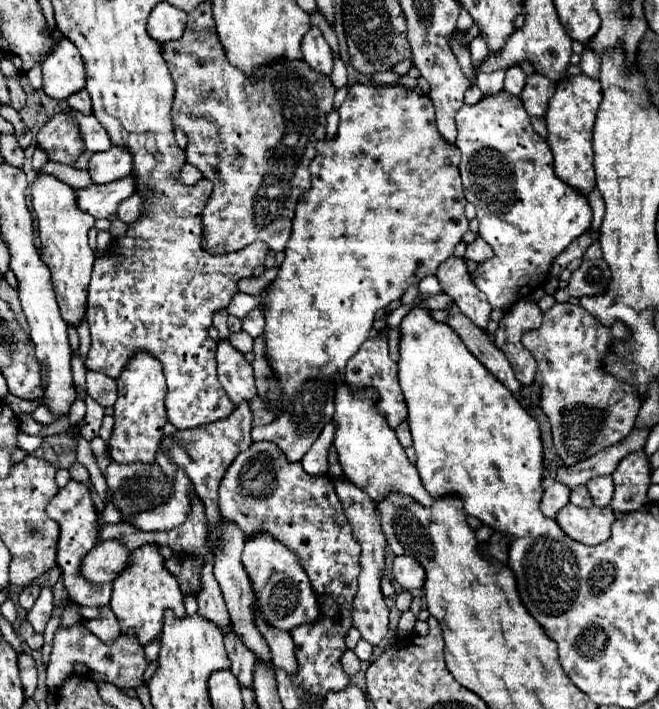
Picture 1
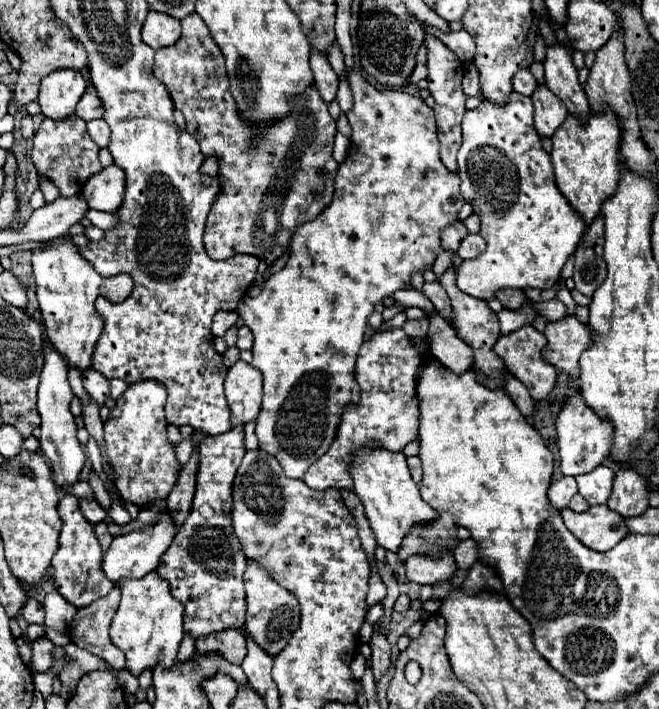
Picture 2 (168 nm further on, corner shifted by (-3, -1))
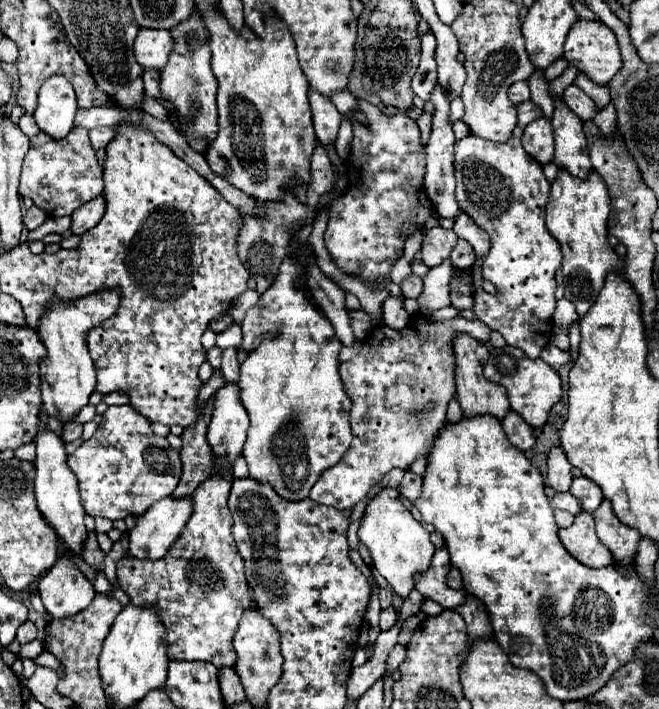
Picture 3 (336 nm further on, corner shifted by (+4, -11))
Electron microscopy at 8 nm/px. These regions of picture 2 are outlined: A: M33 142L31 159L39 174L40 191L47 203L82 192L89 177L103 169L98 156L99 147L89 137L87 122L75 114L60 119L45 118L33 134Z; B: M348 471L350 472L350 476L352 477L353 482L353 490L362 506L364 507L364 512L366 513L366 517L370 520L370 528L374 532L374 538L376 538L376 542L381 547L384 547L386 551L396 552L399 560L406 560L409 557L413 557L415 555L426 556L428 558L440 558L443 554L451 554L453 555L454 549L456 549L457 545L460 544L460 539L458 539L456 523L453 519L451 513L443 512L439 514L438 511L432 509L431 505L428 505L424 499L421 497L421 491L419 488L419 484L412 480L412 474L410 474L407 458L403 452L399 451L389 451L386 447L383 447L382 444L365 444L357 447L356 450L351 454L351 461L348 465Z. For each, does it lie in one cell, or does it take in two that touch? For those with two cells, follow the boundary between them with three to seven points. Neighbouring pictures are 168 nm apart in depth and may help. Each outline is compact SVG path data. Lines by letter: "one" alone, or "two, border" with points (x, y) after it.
A: two, border (39, 175), (46, 176), (57, 188), (61, 196)
B: two, border (439, 515), (432, 520), (414, 524), (404, 534), (397, 552)

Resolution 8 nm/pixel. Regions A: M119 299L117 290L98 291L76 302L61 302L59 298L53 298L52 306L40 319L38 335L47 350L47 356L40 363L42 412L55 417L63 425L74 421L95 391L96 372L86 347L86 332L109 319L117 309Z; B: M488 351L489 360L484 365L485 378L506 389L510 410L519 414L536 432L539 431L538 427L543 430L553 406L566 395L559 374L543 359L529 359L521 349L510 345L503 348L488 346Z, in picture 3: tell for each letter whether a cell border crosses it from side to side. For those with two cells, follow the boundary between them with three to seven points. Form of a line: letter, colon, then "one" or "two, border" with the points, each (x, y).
A: one
B: one

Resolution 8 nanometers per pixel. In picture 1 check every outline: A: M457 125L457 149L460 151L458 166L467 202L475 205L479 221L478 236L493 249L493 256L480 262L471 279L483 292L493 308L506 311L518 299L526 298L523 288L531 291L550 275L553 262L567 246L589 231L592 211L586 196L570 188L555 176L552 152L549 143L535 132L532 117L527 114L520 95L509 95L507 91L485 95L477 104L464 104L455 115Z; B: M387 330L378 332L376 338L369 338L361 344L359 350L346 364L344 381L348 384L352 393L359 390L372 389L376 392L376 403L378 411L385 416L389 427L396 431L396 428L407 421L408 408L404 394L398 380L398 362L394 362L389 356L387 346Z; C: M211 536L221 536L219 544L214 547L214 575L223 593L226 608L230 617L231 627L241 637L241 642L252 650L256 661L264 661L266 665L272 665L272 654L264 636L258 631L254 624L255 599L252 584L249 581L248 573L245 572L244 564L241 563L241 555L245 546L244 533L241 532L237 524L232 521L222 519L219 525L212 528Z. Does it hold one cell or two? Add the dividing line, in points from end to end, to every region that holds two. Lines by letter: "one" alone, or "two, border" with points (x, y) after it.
A: one
B: one
C: one

